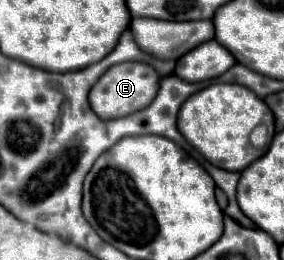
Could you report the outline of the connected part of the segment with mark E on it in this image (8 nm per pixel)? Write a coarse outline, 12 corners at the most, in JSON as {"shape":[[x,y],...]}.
{"shape":[[146,63],[112,65],[90,89],[100,119],[148,107],[158,73]]}

